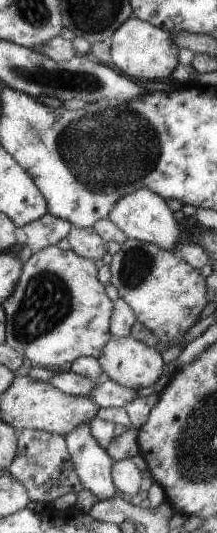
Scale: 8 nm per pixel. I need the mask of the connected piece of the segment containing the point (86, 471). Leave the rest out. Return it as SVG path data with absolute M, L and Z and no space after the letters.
M78 424L64 437L84 488L100 500L117 495L118 489L112 479L112 466L115 460L109 456L106 448L97 443L91 433L91 425Z

